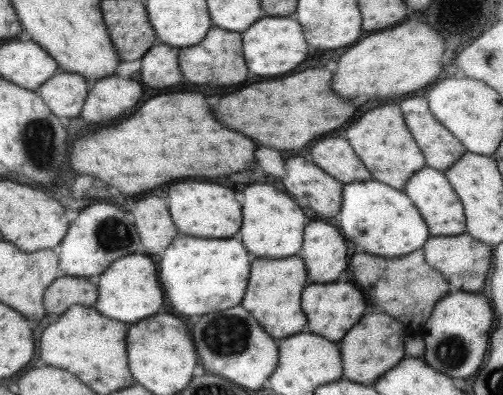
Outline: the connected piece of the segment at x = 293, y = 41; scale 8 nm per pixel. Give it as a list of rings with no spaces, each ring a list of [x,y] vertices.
[[[275,16],[259,18],[241,36],[243,36],[243,56],[247,62],[247,68],[251,74],[257,74],[257,76],[287,74],[297,64],[301,64],[307,54],[307,44],[305,44],[303,32],[299,28],[299,24],[289,18],[275,18]]]

